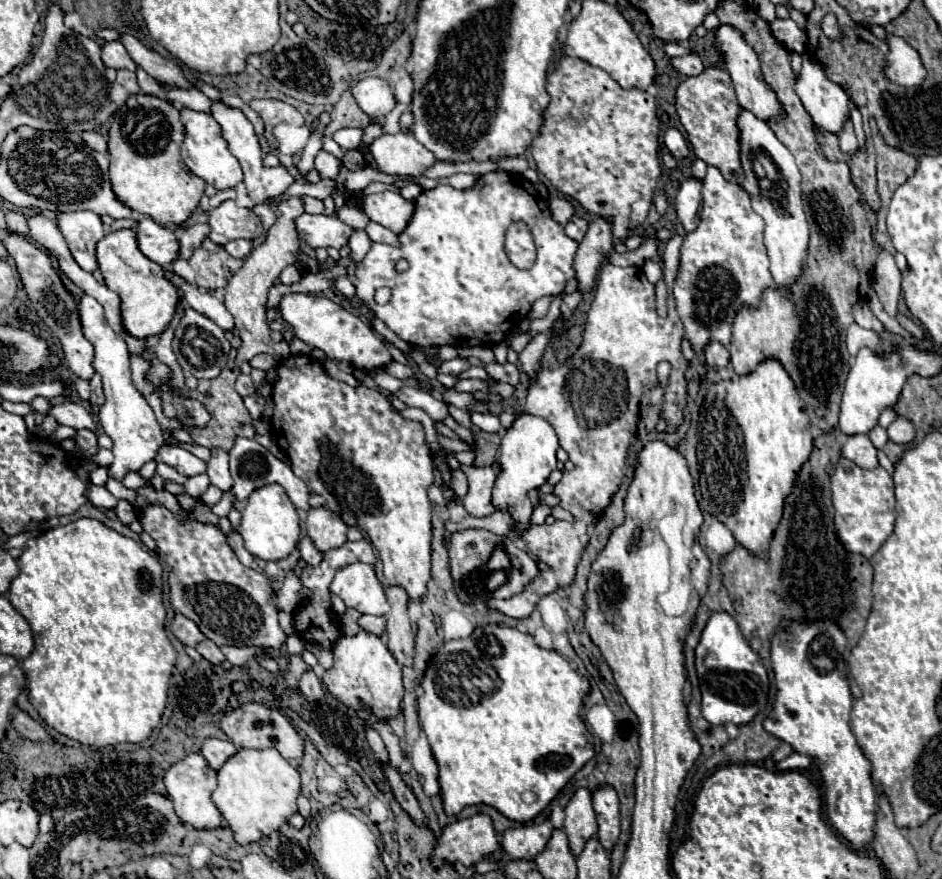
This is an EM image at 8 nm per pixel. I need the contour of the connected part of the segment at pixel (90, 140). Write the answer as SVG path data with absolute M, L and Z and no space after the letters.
M91 130L91 132L83 132L81 138L83 138L83 142L87 142L87 146L91 146L93 150L97 150L97 152L101 152L101 154L107 154L107 138L105 138L103 134Z

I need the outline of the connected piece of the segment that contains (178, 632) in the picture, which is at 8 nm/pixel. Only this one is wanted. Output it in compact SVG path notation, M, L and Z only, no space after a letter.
M177 614L171 626L173 634L185 644L185 646L197 646L201 640L205 640L205 636L201 634L201 630L197 628L197 624L189 618L185 618L183 614Z

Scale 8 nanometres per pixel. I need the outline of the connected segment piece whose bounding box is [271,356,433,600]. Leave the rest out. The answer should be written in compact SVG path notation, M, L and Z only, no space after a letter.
M289 356L287 360L283 360L277 366L277 372L279 374L277 374L277 380L273 384L275 414L271 418L271 424L273 424L273 434L275 434L281 450L287 452L287 456L289 456L289 460L293 464L293 472L307 484L309 492L315 492L315 494L323 496L329 510L339 514L343 518L343 522L347 522L347 526L359 528L365 534L365 538L373 544L373 548L377 550L377 560L381 564L381 574L377 574L381 584L401 586L411 600L423 598L425 592L427 592L427 582L431 578L431 538L433 538L433 532L431 532L431 502L427 498L427 488L433 484L433 456L431 456L429 444L425 440L423 426L419 422L415 422L415 420L407 420L407 418L399 416L391 408L387 398L383 394L379 394L377 390L371 390L371 388L365 388L365 386L353 388L353 386L349 386L345 382L339 382L339 380L331 378L325 372L323 364L319 366L315 362L315 358L311 358L311 356Z

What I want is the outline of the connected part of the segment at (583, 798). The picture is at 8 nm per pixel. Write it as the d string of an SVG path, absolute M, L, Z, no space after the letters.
M579 788L575 792L575 796L569 800L569 804L565 808L563 832L567 834L573 856L579 856L585 842L597 834L597 820L595 820L595 810L591 804L589 790Z

